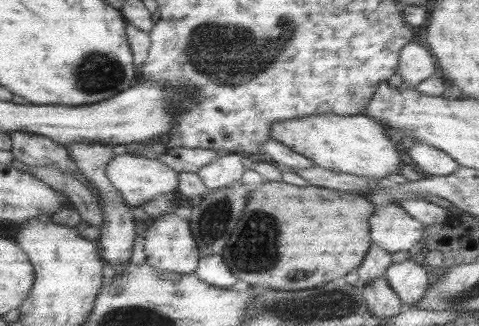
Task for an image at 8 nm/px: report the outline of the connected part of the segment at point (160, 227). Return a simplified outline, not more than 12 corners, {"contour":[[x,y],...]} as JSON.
{"contour":[[167,212],[147,226],[145,264],[193,274],[199,258],[188,221]]}

